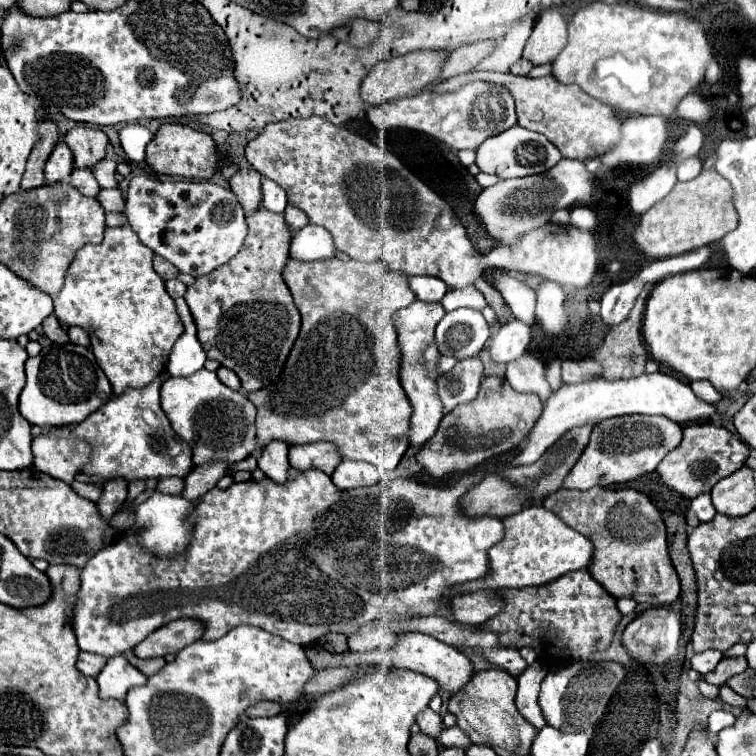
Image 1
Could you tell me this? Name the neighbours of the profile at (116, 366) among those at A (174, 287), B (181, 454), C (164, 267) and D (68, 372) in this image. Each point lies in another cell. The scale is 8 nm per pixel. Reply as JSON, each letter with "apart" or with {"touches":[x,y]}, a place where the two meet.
{"A":{"touches":[167,291]},"B":{"touches":[137,387]},"C":{"touches":[155,270]},"D":{"touches":[101,369]}}

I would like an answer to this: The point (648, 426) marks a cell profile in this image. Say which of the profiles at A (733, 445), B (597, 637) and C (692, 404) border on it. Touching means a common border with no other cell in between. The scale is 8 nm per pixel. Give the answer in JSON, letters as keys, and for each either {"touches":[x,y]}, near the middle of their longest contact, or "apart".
{"A":{"touches":[671,449]},"B":"apart","C":{"touches":[641,414]}}

